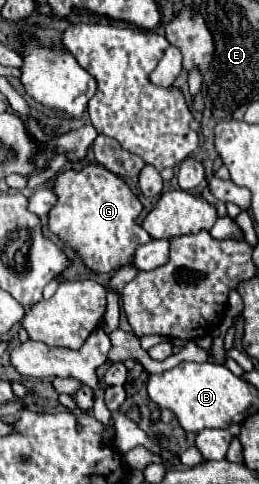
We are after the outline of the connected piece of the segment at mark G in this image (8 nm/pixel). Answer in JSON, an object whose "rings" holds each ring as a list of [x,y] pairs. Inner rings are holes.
{"rings":[[[87,165],[81,171],[63,171],[55,179],[53,191],[59,201],[49,211],[49,229],[71,245],[85,261],[85,265],[97,273],[111,273],[133,261],[133,253],[139,245],[151,241],[151,235],[137,221],[143,203],[129,189],[129,185],[105,167]]]}

